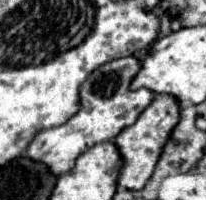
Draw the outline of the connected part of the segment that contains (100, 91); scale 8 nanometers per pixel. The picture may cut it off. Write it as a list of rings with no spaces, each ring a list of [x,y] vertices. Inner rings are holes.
[[[135,57],[115,59],[97,67],[79,87],[79,103],[81,103],[79,111],[67,123],[51,129],[41,129],[39,133],[35,133],[33,141],[27,147],[27,157],[37,163],[43,163],[49,169],[49,173],[63,175],[73,169],[75,159],[83,151],[87,151],[97,143],[113,141],[113,135],[117,135],[121,127],[133,125],[137,121],[137,115],[153,99],[153,93],[147,89],[139,89],[139,91],[129,89],[131,79],[133,75],[137,75],[139,69],[141,63]]]

